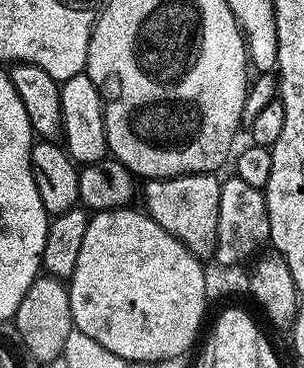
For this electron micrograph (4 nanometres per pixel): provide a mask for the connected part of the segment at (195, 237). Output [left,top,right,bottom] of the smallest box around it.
[145,173,221,260]

